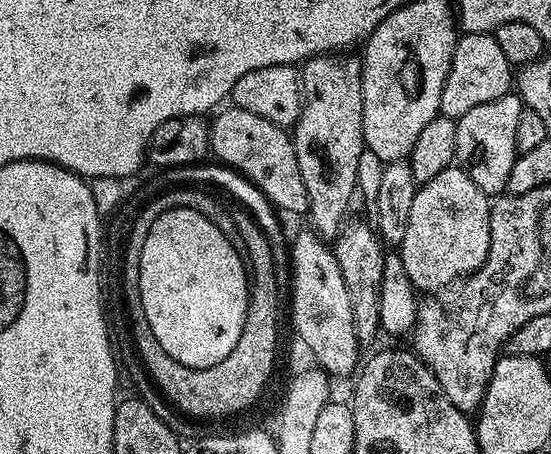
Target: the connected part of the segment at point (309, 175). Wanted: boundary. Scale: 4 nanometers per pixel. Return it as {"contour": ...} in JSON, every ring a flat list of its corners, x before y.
{"contour":[[325,54,322,56,314,56,311,60,303,65,300,72,300,91,302,93,302,103,300,105,300,117,298,122,291,129,292,145,296,151,298,158,298,170,302,174,302,182,306,186,308,198,308,218,312,224,311,227,325,239,333,239,339,235,343,224,345,223,346,210,350,204,350,200,356,194,356,175,358,174,358,158,362,158,362,154,366,151,364,146,364,131,362,130,362,82,360,81,360,66,362,63,359,55,356,54]]}

